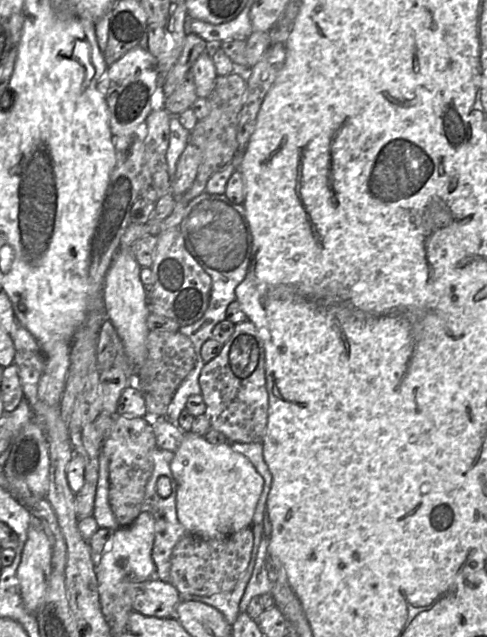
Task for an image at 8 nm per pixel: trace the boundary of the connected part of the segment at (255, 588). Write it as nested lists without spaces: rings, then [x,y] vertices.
[[[266,509],[263,515],[263,535],[260,541],[255,559],[253,572],[246,586],[245,592],[239,604],[239,612],[244,613],[254,596],[271,593],[272,585],[267,575],[266,555],[268,553],[267,544],[270,541],[271,522]]]

